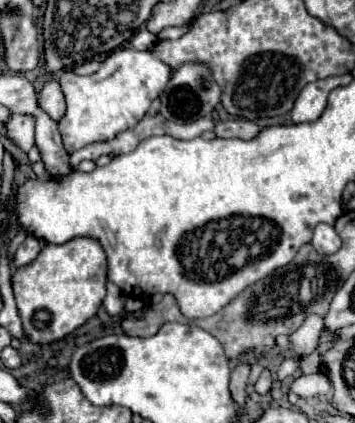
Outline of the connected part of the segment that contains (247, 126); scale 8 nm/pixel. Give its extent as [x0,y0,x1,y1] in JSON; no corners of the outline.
[215,119,261,139]

